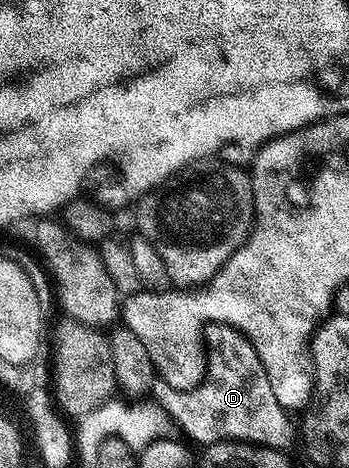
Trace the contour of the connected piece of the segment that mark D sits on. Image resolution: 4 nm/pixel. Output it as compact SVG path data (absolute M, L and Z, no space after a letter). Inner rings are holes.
M210 322L202 330L202 346L208 350L208 363L204 366L204 379L193 390L175 390L172 382L153 381L150 394L160 403L163 413L180 425L185 439L193 438L199 444L209 442L246 442L249 446L265 450L288 452L292 441L297 441L298 426L292 423L293 415L278 404L274 388L270 388L270 376L266 374L263 360L259 356L256 343L241 330L226 325L225 322Z

